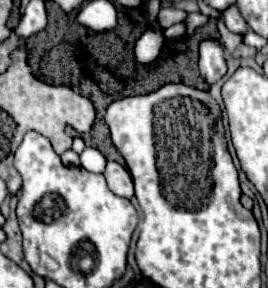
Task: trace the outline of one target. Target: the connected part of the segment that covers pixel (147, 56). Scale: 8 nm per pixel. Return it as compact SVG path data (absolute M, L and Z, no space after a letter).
M147 29L141 39L137 41L135 45L135 57L139 63L147 65L147 63L153 63L159 53L161 53L161 47L163 47L163 41L165 37L161 33L153 33L153 29Z

